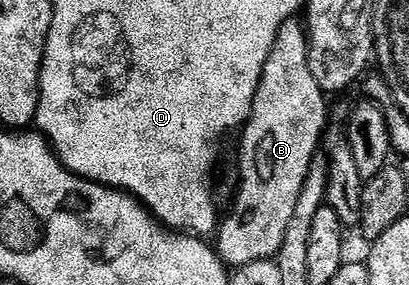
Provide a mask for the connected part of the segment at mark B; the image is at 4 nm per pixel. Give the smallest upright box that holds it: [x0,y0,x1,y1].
[216,17,327,268]

